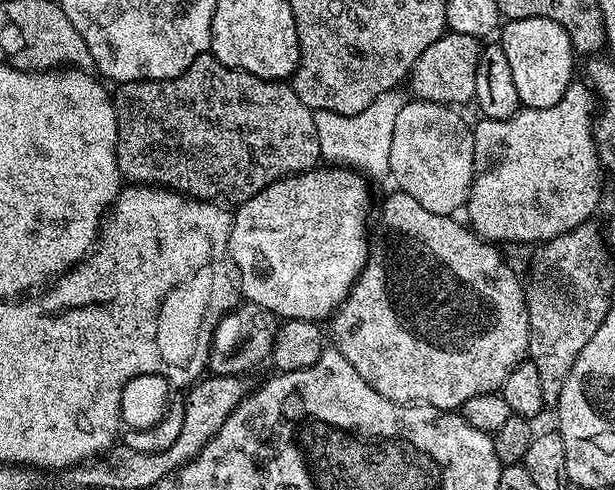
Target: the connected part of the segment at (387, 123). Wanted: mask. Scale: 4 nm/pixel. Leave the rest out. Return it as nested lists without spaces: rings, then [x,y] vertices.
[[[391,89],[375,98],[363,111],[349,116],[336,111],[314,111],[314,125],[317,129],[318,145],[326,163],[356,168],[372,181],[392,179],[389,166],[390,147],[393,144],[394,123],[406,104],[402,91]]]

